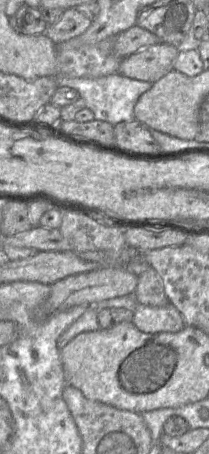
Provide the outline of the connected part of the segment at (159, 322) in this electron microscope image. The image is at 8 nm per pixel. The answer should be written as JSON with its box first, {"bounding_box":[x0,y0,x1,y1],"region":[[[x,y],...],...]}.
{"bounding_box":[132,303,185,333],"region":[[[171,303],[164,307],[138,304],[133,311],[132,323],[144,333],[176,333],[185,328],[182,315]]]}

